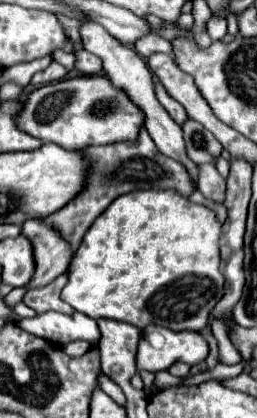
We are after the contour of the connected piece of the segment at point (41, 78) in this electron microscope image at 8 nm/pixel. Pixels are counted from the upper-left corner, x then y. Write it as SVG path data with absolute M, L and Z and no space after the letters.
M52 62L46 70L36 72L36 74L32 76L32 84L34 84L34 86L44 86L44 84L50 84L50 82L58 82L58 80L62 80L64 76L66 76L66 70L64 70L58 62Z

